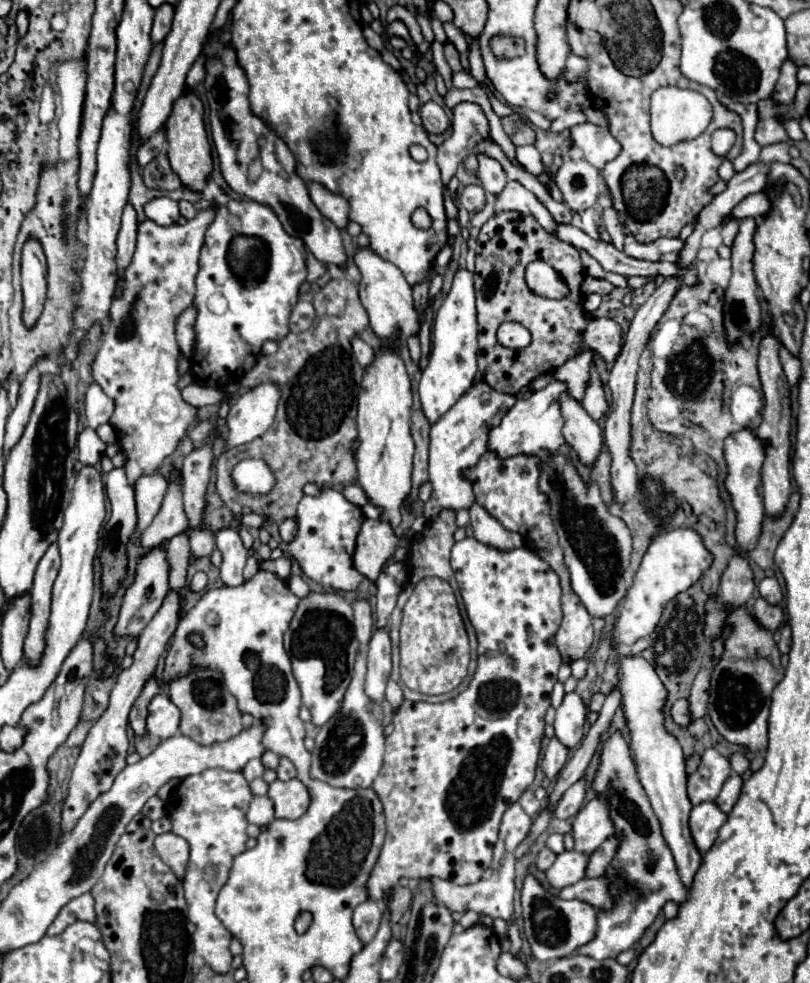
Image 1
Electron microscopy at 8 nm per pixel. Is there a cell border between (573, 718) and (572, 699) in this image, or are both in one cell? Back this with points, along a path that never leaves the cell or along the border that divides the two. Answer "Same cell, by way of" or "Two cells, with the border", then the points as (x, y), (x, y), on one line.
Same cell, by way of (575, 709)

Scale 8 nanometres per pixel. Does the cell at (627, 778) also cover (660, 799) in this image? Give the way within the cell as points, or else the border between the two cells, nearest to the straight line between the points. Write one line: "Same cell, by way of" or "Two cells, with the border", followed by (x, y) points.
Two cells, with the border (627, 738), (630, 749), (632, 749), (638, 779), (645, 794), (648, 796), (655, 816), (659, 819), (663, 836), (669, 848), (671, 848), (680, 877)

